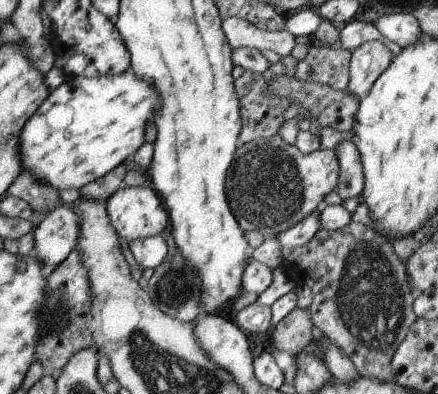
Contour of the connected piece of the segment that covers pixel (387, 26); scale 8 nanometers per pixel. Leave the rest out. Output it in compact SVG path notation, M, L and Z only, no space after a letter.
M412 14L379 16L373 24L383 38L387 38L389 42L397 44L402 49L417 44L422 37L420 26Z

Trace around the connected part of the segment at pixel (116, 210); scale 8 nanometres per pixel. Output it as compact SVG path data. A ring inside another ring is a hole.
M150 185L137 187L123 187L116 190L105 201L105 208L109 222L122 243L140 238L149 238L159 234L166 234L169 227L168 213L163 206L162 199Z

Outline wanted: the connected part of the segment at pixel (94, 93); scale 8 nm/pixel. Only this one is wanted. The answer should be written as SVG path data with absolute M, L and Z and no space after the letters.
M123 71L115 76L65 78L59 86L50 90L47 98L41 102L32 116L27 118L27 122L23 124L19 132L17 140L19 140L21 170L29 172L35 178L35 182L49 184L51 188L79 190L120 165L127 156L131 156L144 143L145 122L153 121L153 114L157 110L159 110L157 90L149 82L137 78L135 73L129 74Z

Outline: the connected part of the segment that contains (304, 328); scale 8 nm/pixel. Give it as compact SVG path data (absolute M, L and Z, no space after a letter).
M295 307L272 327L272 346L295 357L297 352L308 348L314 333L308 310Z

